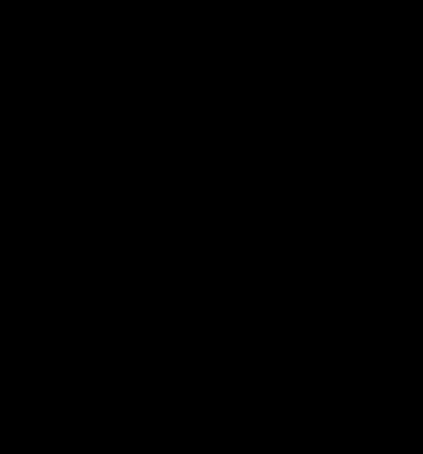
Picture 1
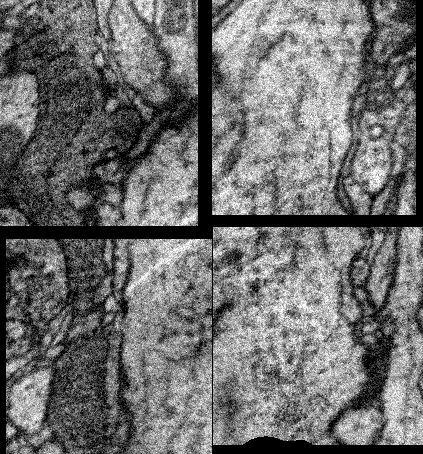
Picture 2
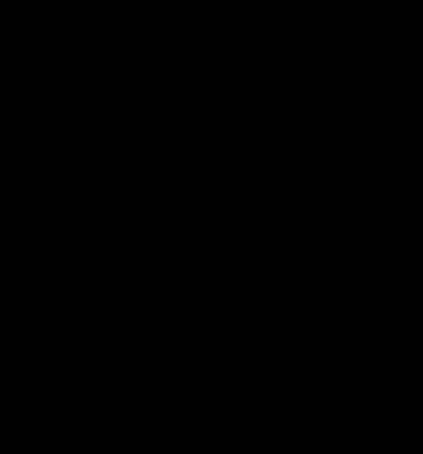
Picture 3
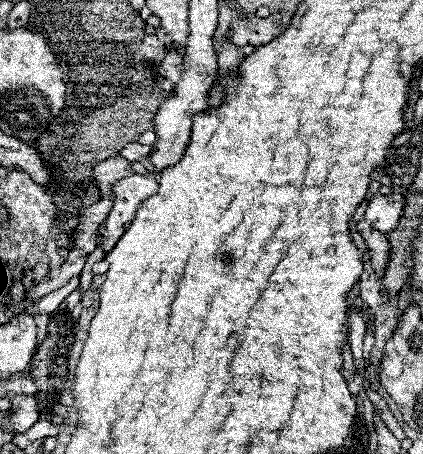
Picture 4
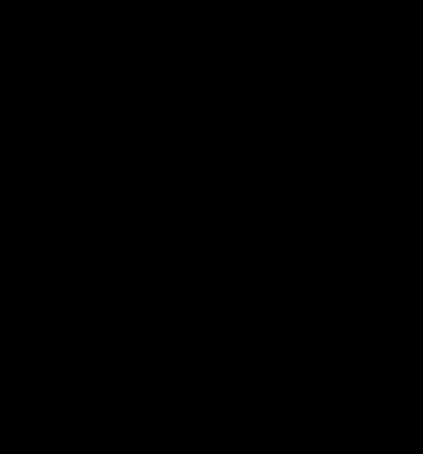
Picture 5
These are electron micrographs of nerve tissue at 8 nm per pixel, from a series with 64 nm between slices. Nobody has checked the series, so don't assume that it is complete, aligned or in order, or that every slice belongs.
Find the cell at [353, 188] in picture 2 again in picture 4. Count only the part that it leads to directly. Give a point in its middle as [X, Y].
[378, 242]

